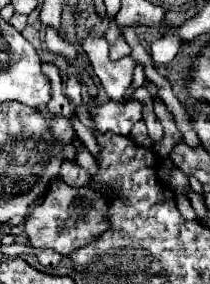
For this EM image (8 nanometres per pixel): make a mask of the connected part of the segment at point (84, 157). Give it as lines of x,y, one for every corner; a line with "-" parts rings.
81,150
79,152
79,158
75,160
87,174
91,174
91,176
95,176
97,174
97,162
95,162
95,158
91,156
91,152
87,152
87,150

